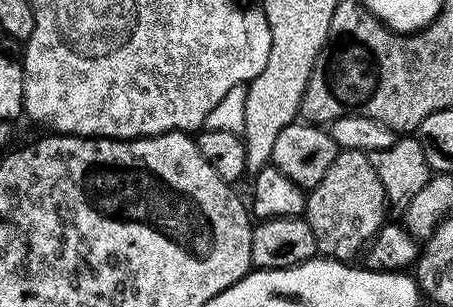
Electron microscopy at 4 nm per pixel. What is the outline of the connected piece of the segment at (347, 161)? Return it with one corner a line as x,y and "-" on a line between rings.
336,151
329,170
304,199
303,219
313,231
316,251
320,255
331,256
347,238
374,237
385,223
383,204
383,187
373,170
370,155
366,152

